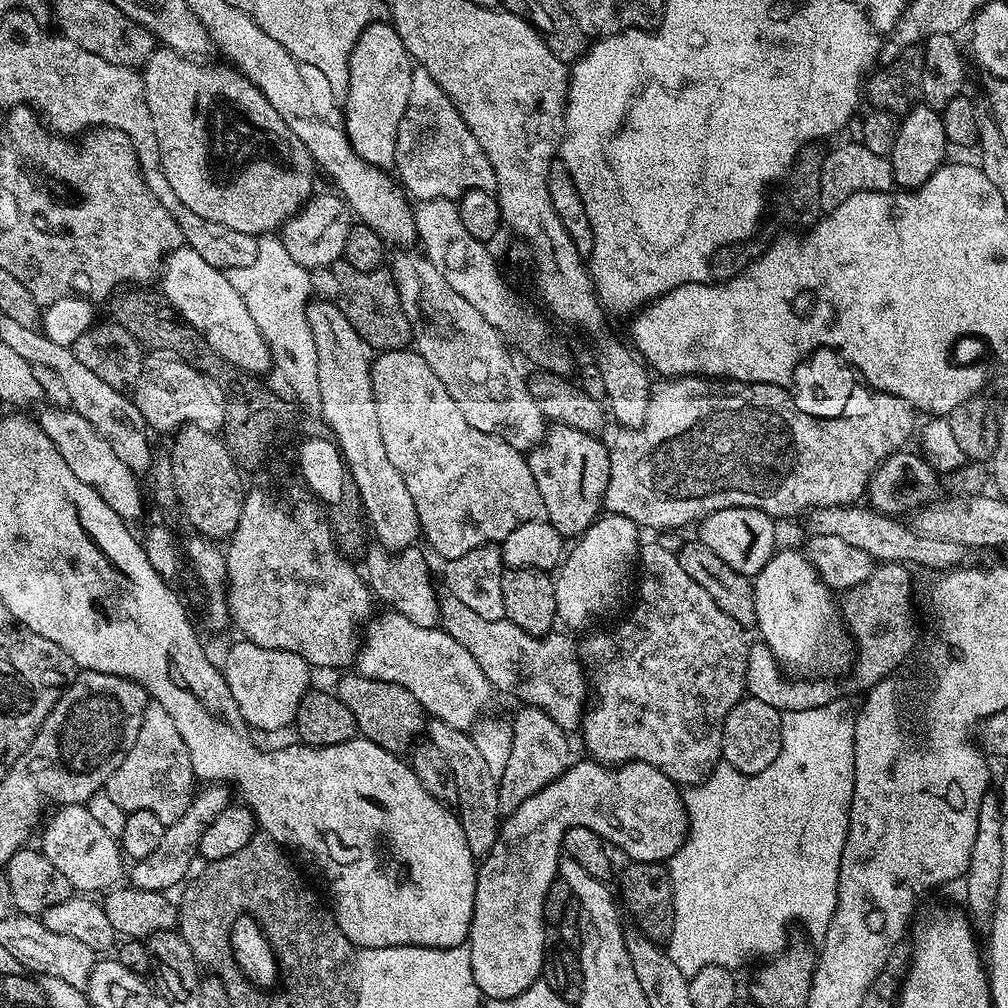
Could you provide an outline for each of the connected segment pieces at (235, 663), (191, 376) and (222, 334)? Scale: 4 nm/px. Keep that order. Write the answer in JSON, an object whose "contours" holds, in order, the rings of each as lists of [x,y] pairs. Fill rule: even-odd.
{"contours":[[[[243,638],[237,639],[237,644],[229,650],[222,660],[222,671],[226,678],[226,686],[230,686],[230,694],[234,694],[234,702],[238,702],[238,710],[242,710],[242,718],[249,729],[260,732],[276,732],[293,723],[296,711],[302,698],[308,691],[314,675],[313,669],[298,654],[286,650],[266,650],[262,646],[252,644]]],[[[150,350],[144,357],[140,377],[130,395],[153,433],[175,433],[185,424],[219,429],[224,423],[224,391],[205,372],[199,372],[173,351]]],[[[187,246],[169,252],[163,261],[158,284],[161,284],[159,287],[164,299],[183,316],[191,328],[196,328],[206,338],[211,348],[228,364],[253,374],[261,374],[271,367],[272,353],[255,325],[246,302],[242,301],[238,290],[230,285],[227,273],[210,266],[202,254]]]]}

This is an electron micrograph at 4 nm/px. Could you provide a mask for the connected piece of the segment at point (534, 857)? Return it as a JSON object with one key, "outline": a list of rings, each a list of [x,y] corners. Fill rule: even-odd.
{"outline":[[[591,758],[583,759],[578,761],[577,764],[576,761],[569,763],[568,769],[554,782],[550,782],[545,788],[538,790],[538,794],[526,798],[526,802],[522,802],[522,806],[518,806],[518,810],[507,813],[506,819],[500,826],[499,838],[494,842],[492,849],[488,851],[488,855],[479,861],[476,869],[476,885],[474,886],[474,910],[472,911],[472,921],[470,922],[470,930],[468,931],[466,943],[470,950],[470,970],[474,970],[474,982],[478,986],[481,997],[488,1000],[514,998],[518,994],[522,994],[522,990],[530,990],[530,986],[541,979],[544,970],[544,953],[546,951],[546,943],[544,944],[544,928],[546,929],[544,903],[546,902],[546,890],[550,890],[552,883],[558,879],[562,859],[562,845],[566,830],[570,830],[574,826],[586,826],[586,830],[594,830],[594,834],[602,837],[613,849],[621,848],[629,856],[627,858],[629,861],[638,864],[642,862],[650,862],[651,864],[666,862],[684,845],[684,841],[688,838],[688,811],[684,805],[681,785],[676,784],[666,774],[662,774],[662,770],[658,770],[646,762],[638,762],[637,760],[631,760],[629,764],[609,766],[599,764],[597,760]]]}

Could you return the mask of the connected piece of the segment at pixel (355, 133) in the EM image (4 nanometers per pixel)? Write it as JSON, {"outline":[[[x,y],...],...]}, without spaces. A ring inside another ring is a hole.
{"outline":[[[377,18],[365,26],[356,42],[356,48],[350,54],[350,82],[348,94],[343,97],[342,109],[344,113],[345,132],[349,142],[357,154],[368,164],[379,165],[382,161],[395,161],[396,139],[398,138],[398,126],[402,122],[402,114],[406,114],[406,102],[410,94],[410,78],[414,61],[408,55],[402,38],[392,28],[391,23],[382,22]]]}

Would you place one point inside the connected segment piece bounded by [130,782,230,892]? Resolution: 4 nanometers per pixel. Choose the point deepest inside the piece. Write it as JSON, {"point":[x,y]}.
{"point":[169,864]}

